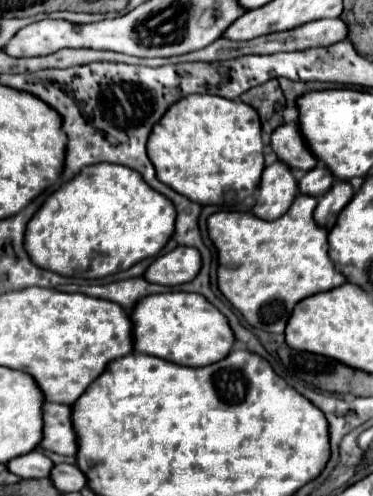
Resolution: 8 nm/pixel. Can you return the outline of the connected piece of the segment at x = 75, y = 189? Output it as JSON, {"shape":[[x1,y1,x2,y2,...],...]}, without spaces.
{"shape":[[98,163,84,167,74,179,62,183,34,213,26,227,24,249,30,261,42,269,54,271,64,277,102,279,118,273,118,269,130,269,146,257,158,255,166,241,174,233,176,209,164,195,158,195,134,169,110,163]]}

